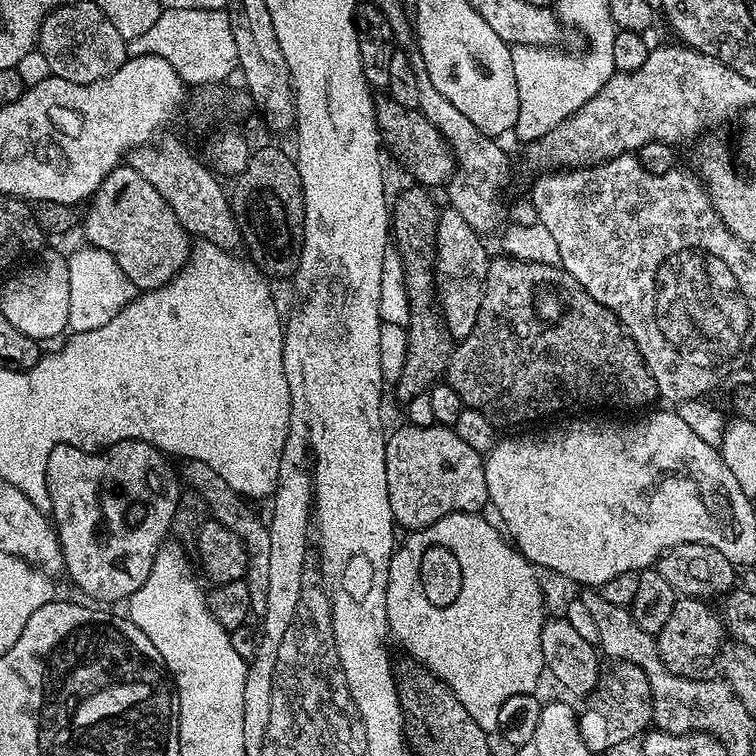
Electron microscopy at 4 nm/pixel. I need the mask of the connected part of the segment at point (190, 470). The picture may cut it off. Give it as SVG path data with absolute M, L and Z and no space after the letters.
M189 460L183 466L185 467L184 472L182 468L183 483L208 501L211 519L222 522L222 526L234 530L234 534L238 534L238 538L242 538L248 551L248 575L246 579L252 599L252 616L262 618L266 613L267 595L270 594L270 534L268 533L268 524L265 521L260 521L259 516L252 510L253 505L245 497L237 494L230 486L230 482L226 482L222 478L222 474L210 470L210 466L206 466L206 462Z

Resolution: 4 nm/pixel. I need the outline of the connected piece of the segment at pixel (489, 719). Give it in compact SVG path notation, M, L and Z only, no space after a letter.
M455 512L438 522L434 522L429 528L412 530L408 536L393 551L392 561L388 567L388 585L386 586L386 614L388 615L388 631L391 639L397 640L410 655L413 656L417 665L423 666L434 673L438 679L444 681L445 686L452 691L470 710L470 714L482 726L482 730L489 734L498 729L498 710L502 710L502 702L506 698L514 698L514 694L535 693L536 683L540 675L544 676L546 669L542 654L542 630L546 621L544 614L544 592L540 589L540 580L537 569L506 539L505 533L499 527L484 521L480 514L475 512Z

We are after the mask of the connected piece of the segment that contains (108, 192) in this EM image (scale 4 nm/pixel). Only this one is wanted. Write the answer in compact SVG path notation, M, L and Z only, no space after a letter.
M131 166L115 168L98 186L82 216L82 229L89 245L106 250L140 292L149 292L170 282L186 266L194 244L178 222L178 214Z

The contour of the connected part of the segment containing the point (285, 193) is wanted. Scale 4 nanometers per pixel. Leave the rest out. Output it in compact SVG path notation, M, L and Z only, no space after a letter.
M280 148L255 149L248 157L246 170L235 180L230 203L243 247L248 247L247 255L265 277L291 277L300 261L300 242L304 238L304 191L295 159Z

